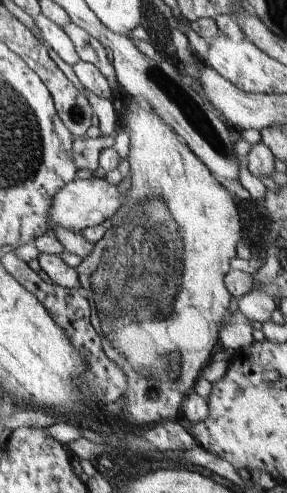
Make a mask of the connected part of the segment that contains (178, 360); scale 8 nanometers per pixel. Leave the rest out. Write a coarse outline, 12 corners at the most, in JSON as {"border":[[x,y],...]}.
{"border":[[142,99],[77,271],[120,415],[178,420],[230,315],[233,196]]}

